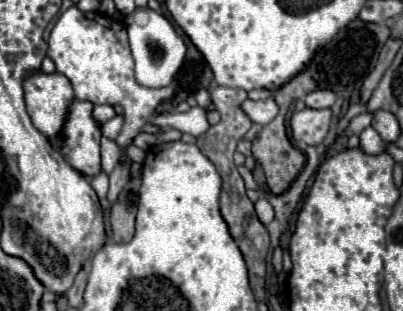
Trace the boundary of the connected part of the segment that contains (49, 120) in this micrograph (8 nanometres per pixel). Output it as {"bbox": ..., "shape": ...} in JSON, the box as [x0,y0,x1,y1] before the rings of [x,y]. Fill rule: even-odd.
{"bbox":[23,73,73,143],"shape":[[[31,73],[23,81],[25,105],[33,125],[53,143],[59,141],[67,107],[73,101],[73,87],[61,73]]]}

